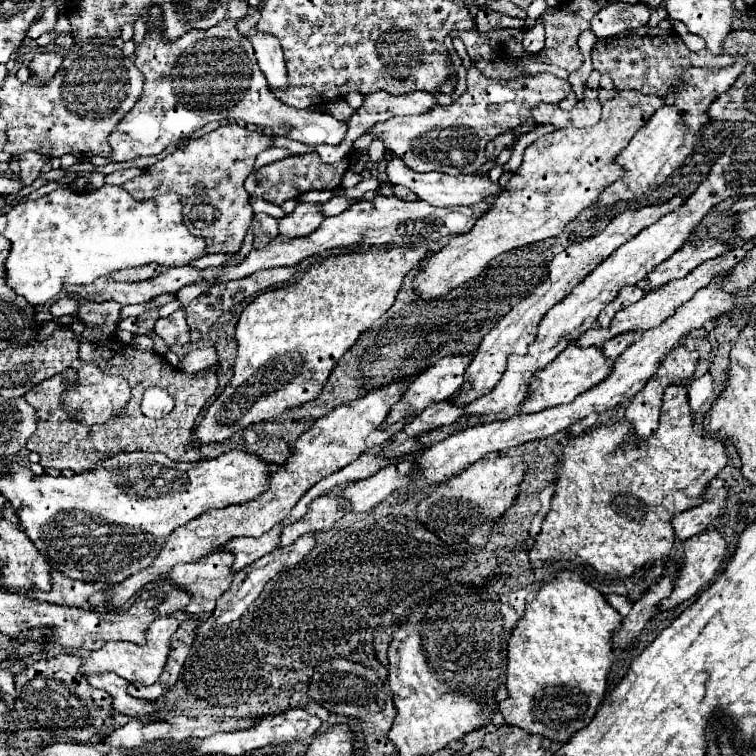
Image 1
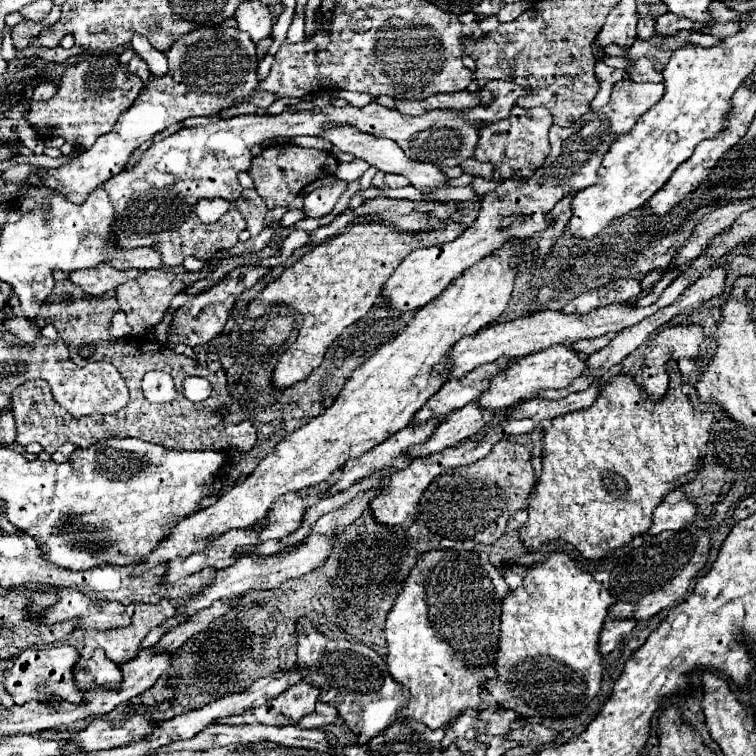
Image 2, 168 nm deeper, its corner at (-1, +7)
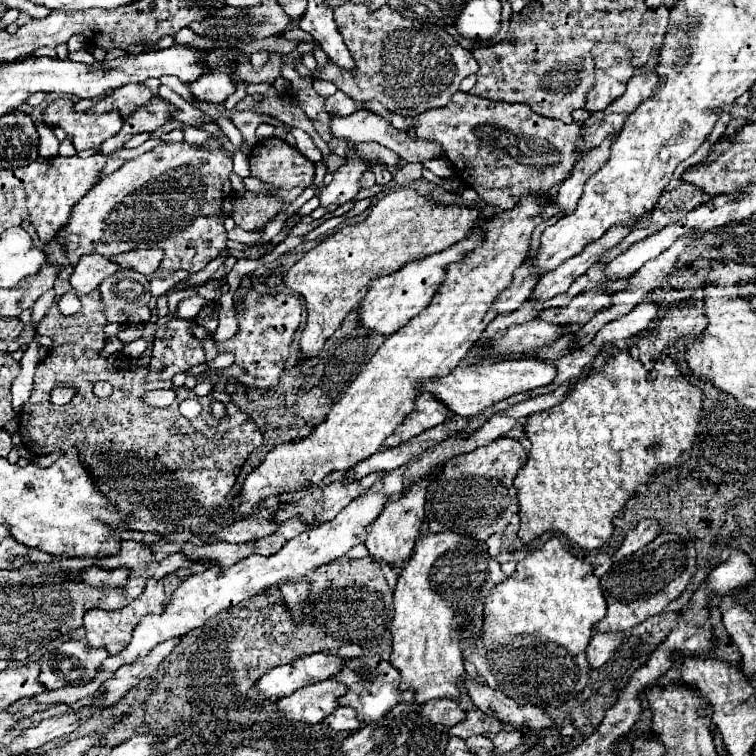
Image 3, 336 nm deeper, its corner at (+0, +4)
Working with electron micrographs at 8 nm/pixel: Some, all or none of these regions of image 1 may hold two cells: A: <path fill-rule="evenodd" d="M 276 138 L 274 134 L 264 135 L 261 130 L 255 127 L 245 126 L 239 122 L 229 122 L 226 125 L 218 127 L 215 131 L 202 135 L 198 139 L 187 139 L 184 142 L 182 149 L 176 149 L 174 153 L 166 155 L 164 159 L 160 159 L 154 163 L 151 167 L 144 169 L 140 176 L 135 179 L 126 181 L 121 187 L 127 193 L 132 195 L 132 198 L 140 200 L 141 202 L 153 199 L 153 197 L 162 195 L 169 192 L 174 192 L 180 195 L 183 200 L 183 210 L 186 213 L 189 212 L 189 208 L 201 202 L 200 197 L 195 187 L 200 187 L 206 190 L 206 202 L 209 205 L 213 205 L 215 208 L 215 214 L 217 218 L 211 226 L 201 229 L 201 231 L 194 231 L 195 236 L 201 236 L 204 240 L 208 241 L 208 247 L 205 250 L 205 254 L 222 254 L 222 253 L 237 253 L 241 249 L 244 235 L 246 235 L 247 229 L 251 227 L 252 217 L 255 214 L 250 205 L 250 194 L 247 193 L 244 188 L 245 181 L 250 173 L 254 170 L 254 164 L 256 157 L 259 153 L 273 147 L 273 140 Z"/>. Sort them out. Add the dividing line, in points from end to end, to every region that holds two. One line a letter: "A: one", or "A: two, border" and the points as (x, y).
A: one

